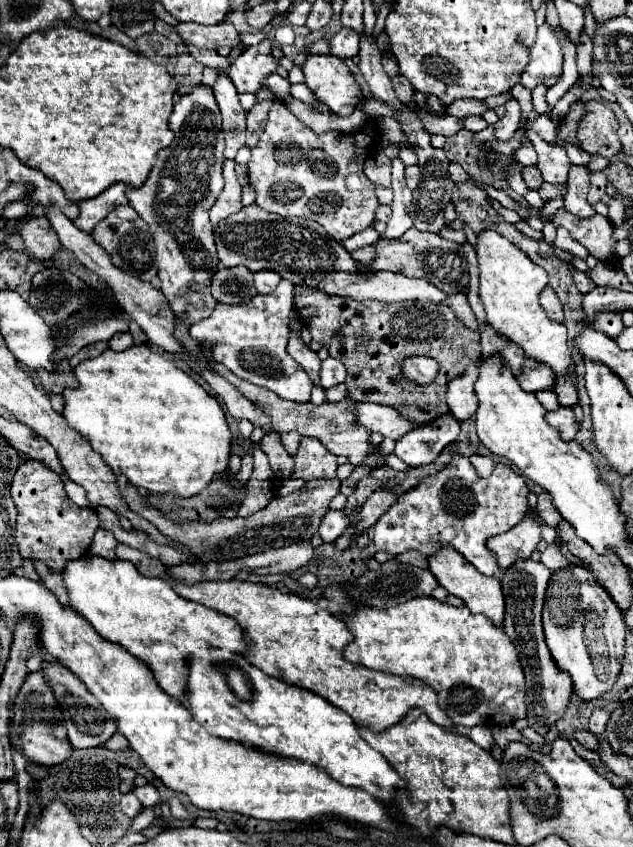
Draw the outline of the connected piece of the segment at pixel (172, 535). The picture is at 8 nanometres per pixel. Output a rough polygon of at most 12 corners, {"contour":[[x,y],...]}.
{"contour":[[124,476],[130,510],[202,562],[310,540],[340,494],[312,480],[248,518],[174,522]]}

